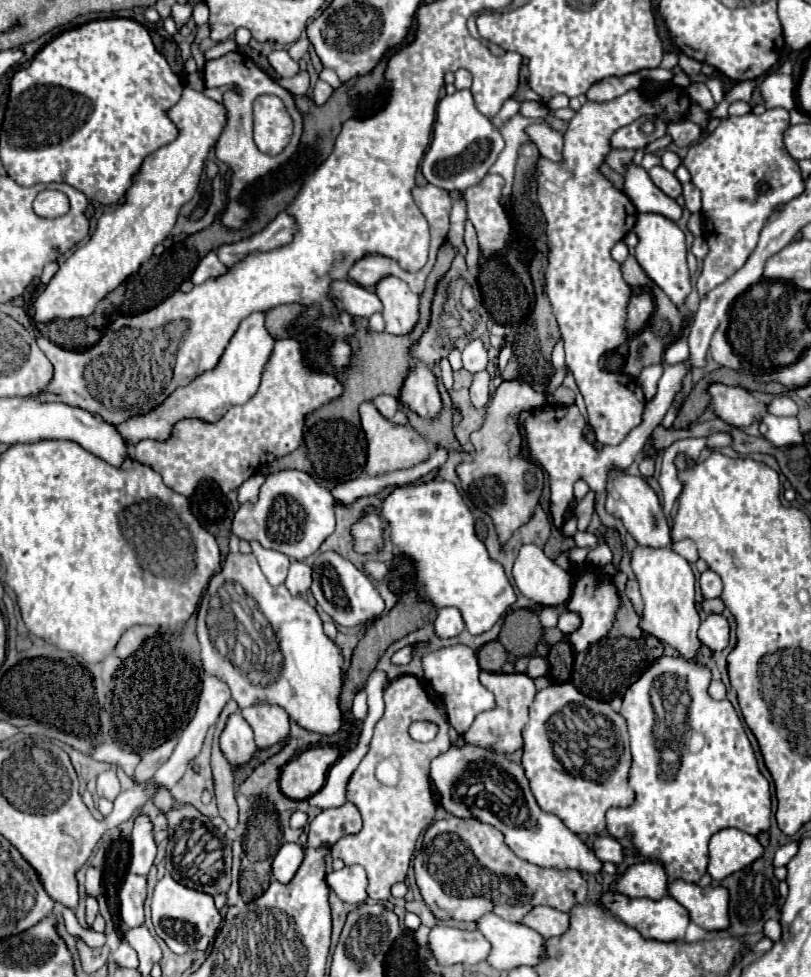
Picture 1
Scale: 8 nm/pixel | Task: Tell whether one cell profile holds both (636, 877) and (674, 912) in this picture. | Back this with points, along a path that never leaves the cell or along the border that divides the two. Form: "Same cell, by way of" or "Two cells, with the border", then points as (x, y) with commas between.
Two cells, with the border (611, 889), (614, 891), (614, 893), (624, 894), (627, 898), (648, 898), (653, 899), (654, 901), (663, 899), (668, 894)

